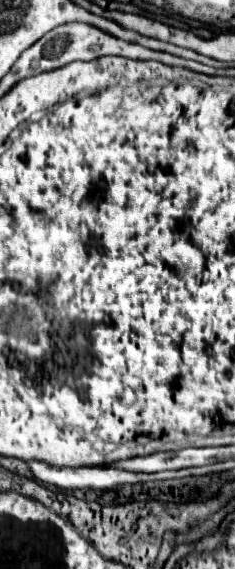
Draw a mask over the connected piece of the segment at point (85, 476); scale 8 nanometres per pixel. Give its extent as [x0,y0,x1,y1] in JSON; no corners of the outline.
[27,461,209,489]

